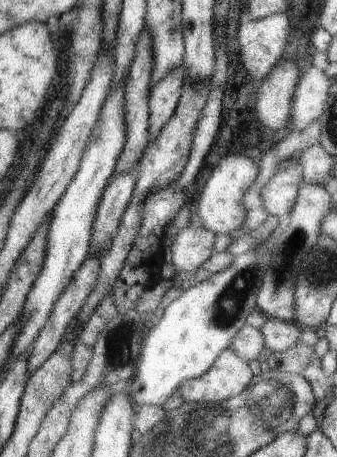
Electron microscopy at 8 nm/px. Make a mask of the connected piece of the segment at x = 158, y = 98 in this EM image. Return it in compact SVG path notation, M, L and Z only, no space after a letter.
M184 66L173 68L152 89L148 100L149 137L158 137L160 130L170 121L181 94L181 85L186 69Z

